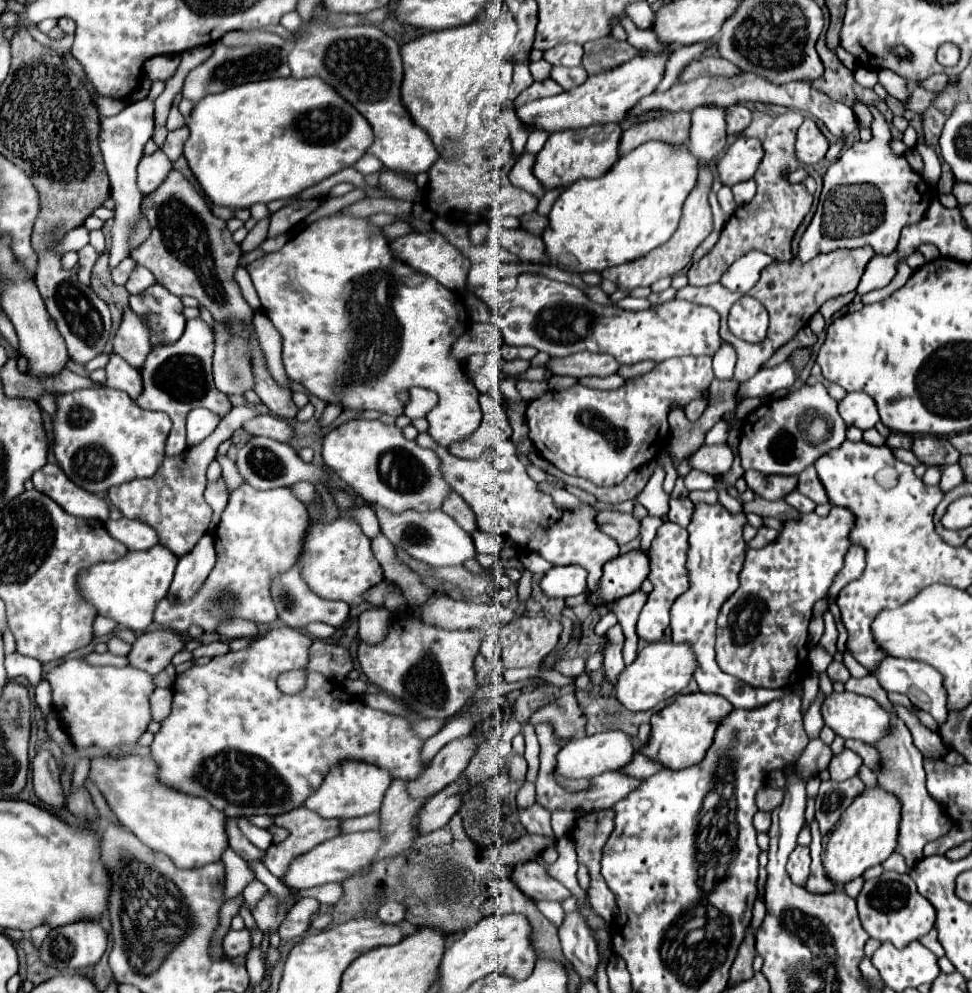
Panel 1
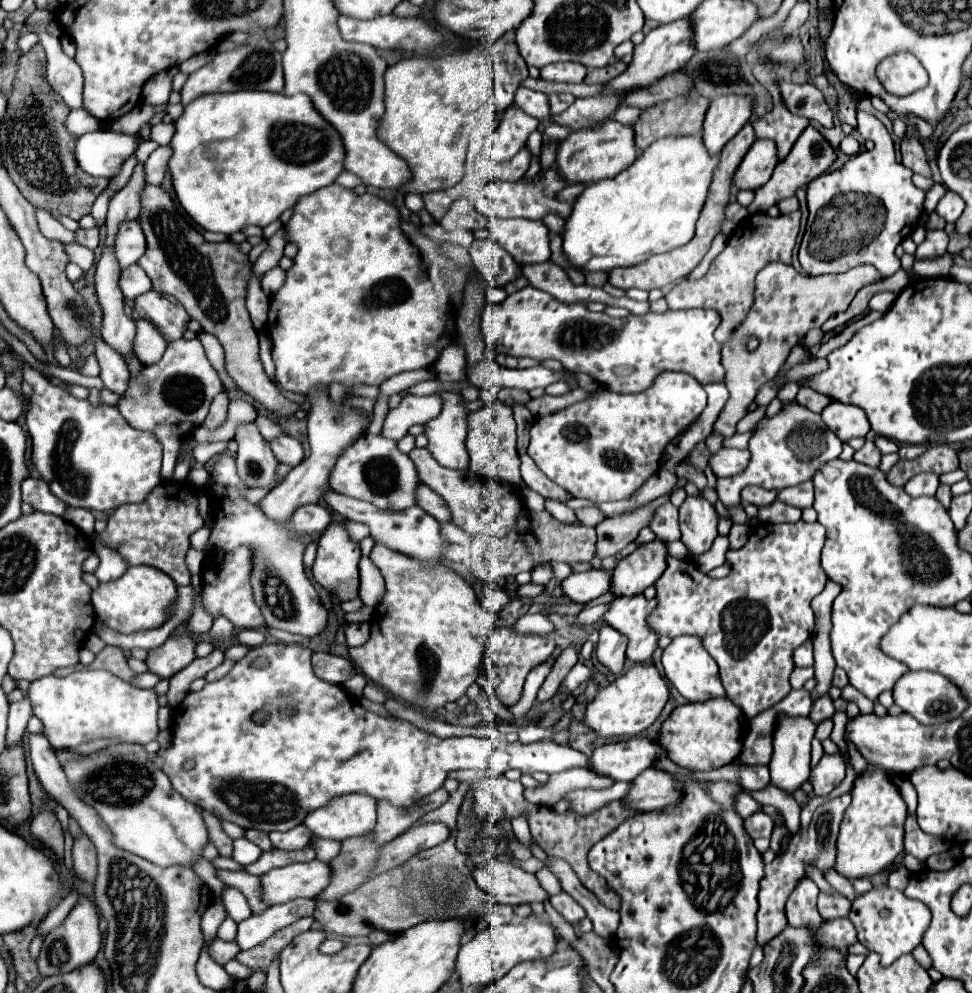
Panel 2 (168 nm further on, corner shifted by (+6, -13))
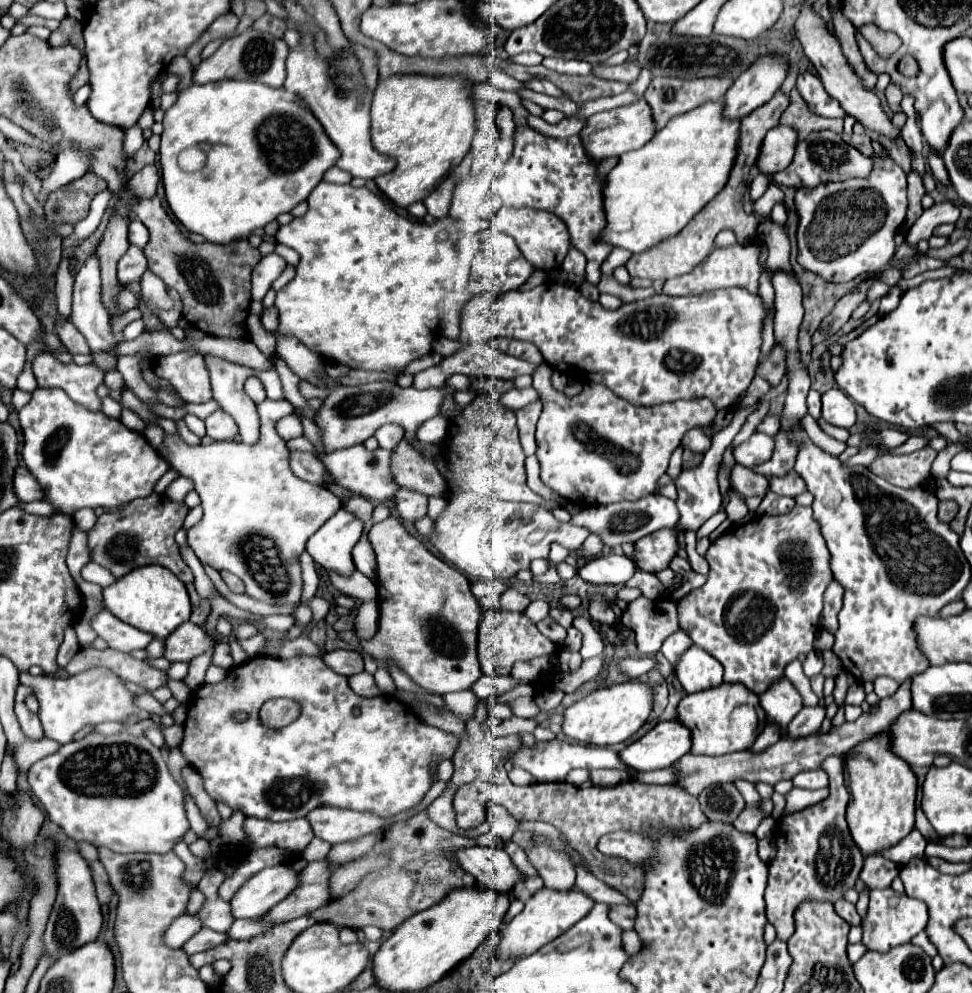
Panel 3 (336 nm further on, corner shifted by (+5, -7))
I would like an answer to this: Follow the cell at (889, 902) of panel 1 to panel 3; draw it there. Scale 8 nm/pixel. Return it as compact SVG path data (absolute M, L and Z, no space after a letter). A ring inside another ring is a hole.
M892 888L870 890L870 906L866 916L862 918L862 944L868 950L886 954L886 950L910 942L918 932L926 928L926 922L928 922L928 910L926 904L922 904L920 900L908 898L906 894L898 894Z

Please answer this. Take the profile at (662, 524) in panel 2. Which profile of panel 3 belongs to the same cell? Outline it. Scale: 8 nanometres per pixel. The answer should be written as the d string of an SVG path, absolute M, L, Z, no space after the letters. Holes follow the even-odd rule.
M650 494L636 502L618 502L618 504L608 504L608 506L586 508L586 510L574 514L570 522L576 526L584 526L590 532L598 532L602 536L602 542L608 548L618 548L624 542L636 542L642 536L656 532L660 528L676 528L678 520L680 520L680 514L676 510L674 500L660 496L660 494Z

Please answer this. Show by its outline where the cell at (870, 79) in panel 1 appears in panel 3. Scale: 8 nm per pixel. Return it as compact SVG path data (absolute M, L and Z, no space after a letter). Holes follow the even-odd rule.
M884 150L886 156L880 158L878 154L872 154L872 160L874 160L874 170L870 172L868 178L854 178L854 180L846 180L846 182L826 182L826 184L820 184L816 188L800 188L796 192L796 210L800 214L800 226L798 226L798 264L818 276L822 276L824 280L828 282L852 282L856 280L858 276L862 274L876 274L880 272L888 262L890 258L894 256L896 252L896 244L894 244L894 236L896 236L896 230L904 224L906 220L906 210L908 210L908 186L906 186L906 172L888 156L888 150Z

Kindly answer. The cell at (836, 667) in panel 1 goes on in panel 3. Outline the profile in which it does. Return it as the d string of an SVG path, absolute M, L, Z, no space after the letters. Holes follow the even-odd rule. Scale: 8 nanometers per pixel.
M816 704L816 706L806 706L804 710L798 712L798 716L794 718L794 722L790 722L788 726L788 736L790 738L804 738L808 734L814 734L822 720L824 720L824 714L826 714L826 708Z

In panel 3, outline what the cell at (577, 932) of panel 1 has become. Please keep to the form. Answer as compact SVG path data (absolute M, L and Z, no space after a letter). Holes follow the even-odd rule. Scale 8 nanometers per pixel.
M534 834L534 840L538 846L534 850L528 850L528 858L540 872L544 886L554 890L572 890L576 878L572 862L564 854L552 850L544 836Z

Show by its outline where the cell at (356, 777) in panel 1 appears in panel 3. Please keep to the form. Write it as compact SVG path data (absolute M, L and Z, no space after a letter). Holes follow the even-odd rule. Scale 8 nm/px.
M330 806L314 808L306 818L310 820L314 834L330 844L356 840L386 824L376 814L362 814L358 810L330 808Z

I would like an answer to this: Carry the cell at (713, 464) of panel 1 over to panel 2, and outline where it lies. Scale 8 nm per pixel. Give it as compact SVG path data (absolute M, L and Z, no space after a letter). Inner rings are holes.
M723 448L709 458L709 466L715 476L735 476L747 468L749 458L751 458L749 450Z

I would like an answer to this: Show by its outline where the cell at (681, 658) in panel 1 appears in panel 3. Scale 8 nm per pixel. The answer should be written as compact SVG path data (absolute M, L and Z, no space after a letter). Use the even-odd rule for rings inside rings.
M630 680L630 682L614 684L608 688L600 688L592 694L588 694L586 698L574 702L564 712L562 734L566 738L572 738L572 740L578 740L584 744L596 744L596 746L620 744L642 728L642 724L648 720L652 708L654 708L654 688L646 682Z

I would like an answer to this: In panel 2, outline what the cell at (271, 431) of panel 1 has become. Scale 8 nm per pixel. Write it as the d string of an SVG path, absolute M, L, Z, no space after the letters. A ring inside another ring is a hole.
M279 436L277 440L271 442L273 454L279 462L289 464L289 466L297 466L303 460L303 446L299 440L291 438L291 436Z

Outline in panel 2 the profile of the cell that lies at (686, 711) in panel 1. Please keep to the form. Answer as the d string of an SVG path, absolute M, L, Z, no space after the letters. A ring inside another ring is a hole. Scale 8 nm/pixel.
M717 696L705 702L677 706L661 726L659 744L665 748L667 758L683 768L693 772L713 770L731 764L741 754L745 724L747 720L741 708L735 706L727 696Z

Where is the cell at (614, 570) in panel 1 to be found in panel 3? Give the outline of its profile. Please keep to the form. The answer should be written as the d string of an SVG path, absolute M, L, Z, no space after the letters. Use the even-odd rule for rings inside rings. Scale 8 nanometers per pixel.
M656 530L654 534L648 534L640 538L634 546L634 564L642 572L658 574L670 566L670 560L674 558L678 550L676 542L678 530Z

